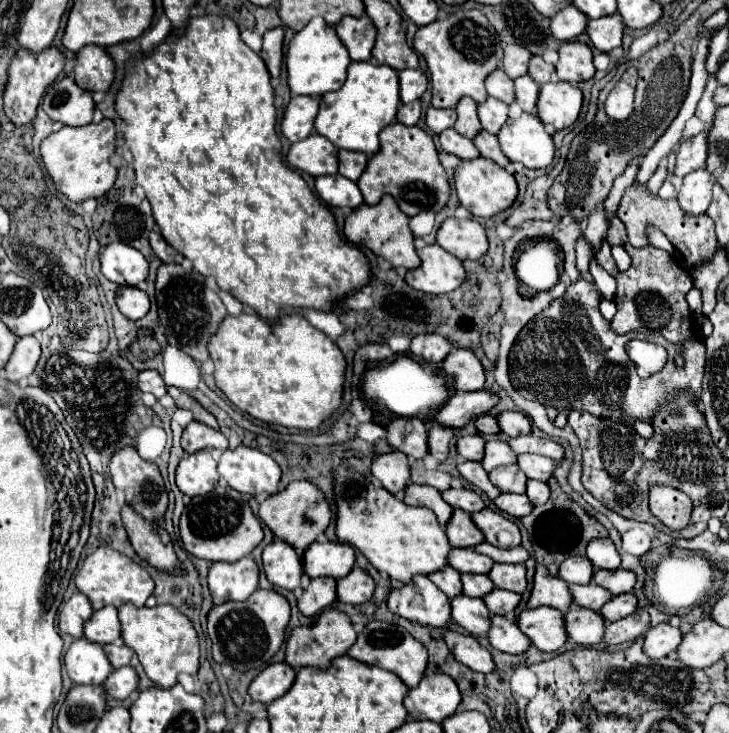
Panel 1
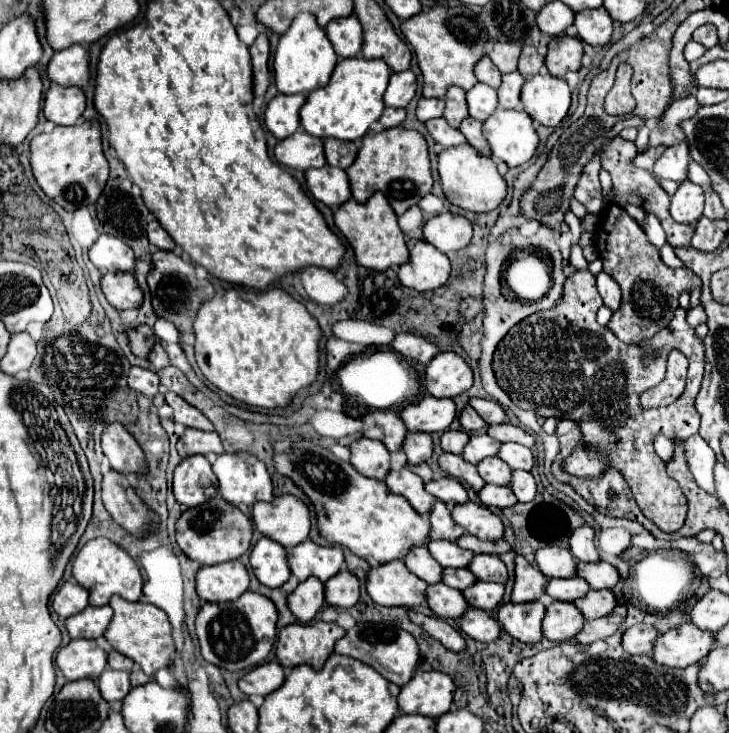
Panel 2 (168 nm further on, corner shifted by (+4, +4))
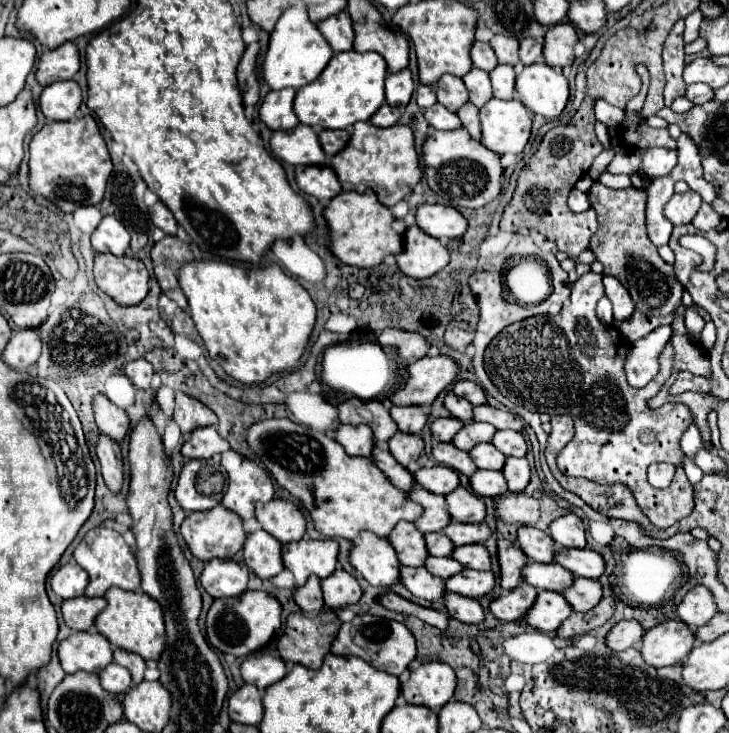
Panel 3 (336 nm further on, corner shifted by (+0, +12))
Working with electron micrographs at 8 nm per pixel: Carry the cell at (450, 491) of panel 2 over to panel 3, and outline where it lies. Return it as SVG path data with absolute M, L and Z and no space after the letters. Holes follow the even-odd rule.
M432 466L432 468L420 468L414 472L416 484L420 484L424 490L432 494L446 496L458 486L458 474L448 466Z

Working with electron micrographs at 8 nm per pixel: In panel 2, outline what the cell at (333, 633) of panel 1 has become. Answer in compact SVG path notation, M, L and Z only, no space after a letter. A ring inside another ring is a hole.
M310 622L288 624L280 630L276 656L282 666L308 664L322 668L328 656L334 652L334 644L346 634L336 622Z

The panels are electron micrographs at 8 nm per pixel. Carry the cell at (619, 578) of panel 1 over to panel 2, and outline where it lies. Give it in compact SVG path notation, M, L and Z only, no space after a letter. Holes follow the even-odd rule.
M580 562L576 574L582 576L590 584L590 588L594 588L594 590L602 590L602 588L610 590L620 580L618 570L612 564L608 564L608 562L596 562L596 564Z

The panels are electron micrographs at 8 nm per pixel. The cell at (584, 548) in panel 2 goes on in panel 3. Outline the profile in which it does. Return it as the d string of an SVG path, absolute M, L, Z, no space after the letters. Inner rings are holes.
M564 514L548 526L548 534L554 542L566 548L584 548L586 546L586 528L576 514Z

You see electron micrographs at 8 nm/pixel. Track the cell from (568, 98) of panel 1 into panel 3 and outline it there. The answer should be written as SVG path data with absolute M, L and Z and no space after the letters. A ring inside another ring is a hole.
M544 62L524 66L516 76L516 98L534 114L558 118L568 102L568 80Z

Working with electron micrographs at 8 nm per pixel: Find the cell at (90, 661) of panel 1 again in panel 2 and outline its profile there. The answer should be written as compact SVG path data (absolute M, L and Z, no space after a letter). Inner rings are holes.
M70 640L70 644L60 648L56 654L56 664L66 680L96 680L106 668L106 652L96 644L96 640Z

